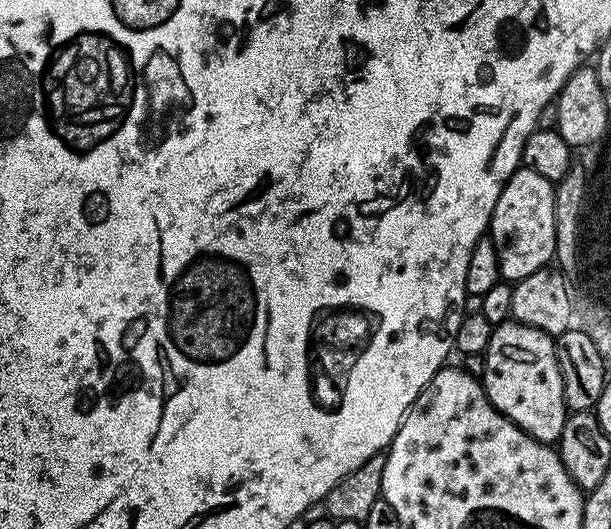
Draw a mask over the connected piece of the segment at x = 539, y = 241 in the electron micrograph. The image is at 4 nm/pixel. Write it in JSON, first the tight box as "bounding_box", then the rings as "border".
{"bounding_box":[487,168,555,282],"border":[[[518,168],[514,176],[503,186],[487,229],[488,239],[492,240],[499,256],[502,281],[516,282],[527,278],[527,274],[535,274],[554,259],[555,204],[554,181],[543,178],[543,174],[535,174],[535,170],[530,168]]]}

